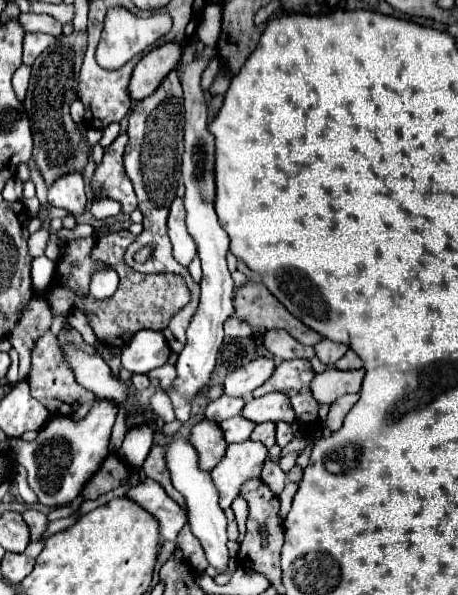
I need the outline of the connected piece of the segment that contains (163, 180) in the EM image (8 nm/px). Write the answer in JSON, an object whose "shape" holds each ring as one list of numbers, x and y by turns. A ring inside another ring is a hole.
{"shape":[[172,70,168,74,168,78,162,80,162,84,158,86,158,90,154,94,136,102,136,106,128,118,128,136,130,136,130,140,128,140,128,146,124,152,124,170,138,196,138,208,144,214,146,228,136,238,136,244,132,244,132,248,126,250,126,262,128,262,128,266,132,266,138,272,176,272,186,280,188,288,192,290,190,304,184,306,182,312,178,312,170,320,170,326,168,326,168,330,174,336,174,340,170,340,170,348,172,348,172,352,180,352,186,346,186,328,198,306,200,284,196,284,192,280,188,268,180,266,174,260,172,244,168,238,168,226,166,226,168,210,176,196,176,186,178,186,176,168,180,168,180,160,182,160,180,158,182,156,182,86,180,86,176,70],[144,246,152,246,152,254,146,262,136,262,132,256]]}

